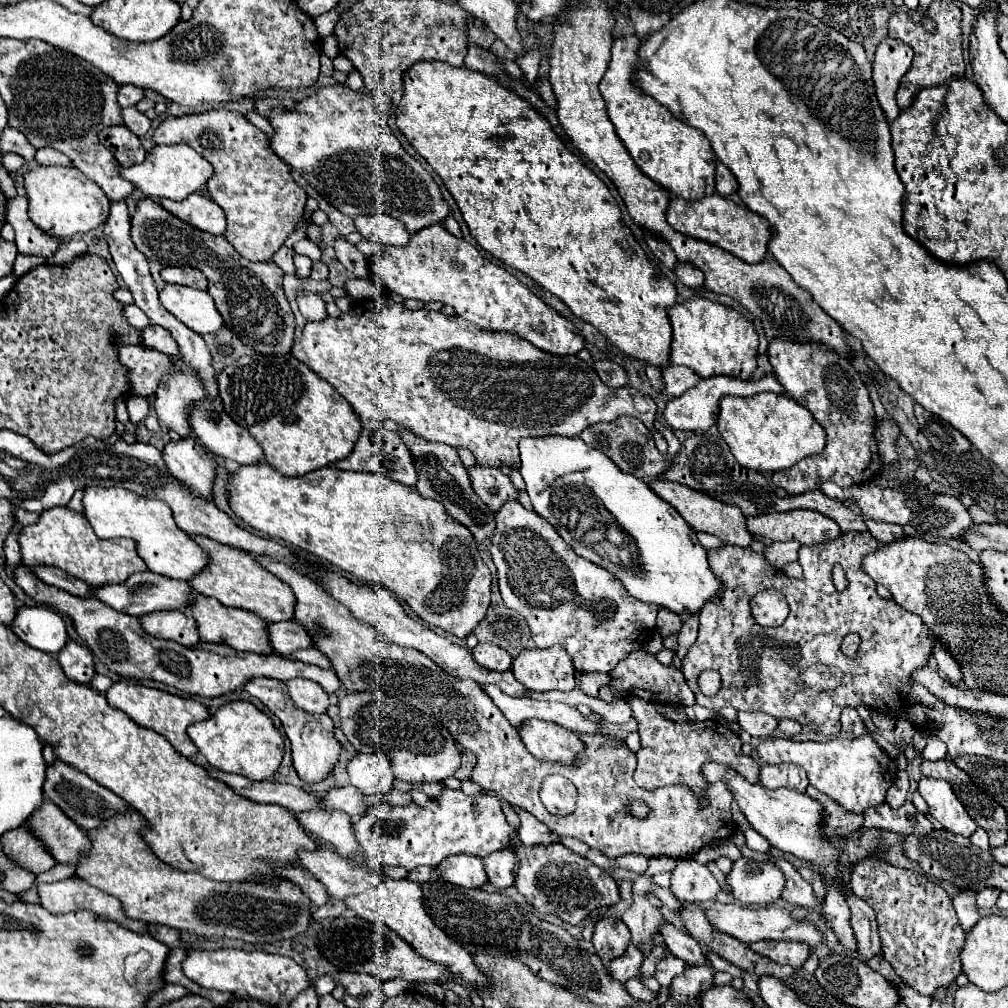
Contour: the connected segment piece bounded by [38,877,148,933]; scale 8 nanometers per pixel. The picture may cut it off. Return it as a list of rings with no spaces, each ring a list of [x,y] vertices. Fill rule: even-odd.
[[[68,877],[58,883],[42,883],[38,885],[38,893],[42,899],[42,907],[50,913],[68,913],[76,909],[92,911],[98,919],[114,921],[130,931],[148,933],[148,925],[142,921],[134,921],[120,913],[120,901],[110,897],[108,893],[84,883],[84,879]]]

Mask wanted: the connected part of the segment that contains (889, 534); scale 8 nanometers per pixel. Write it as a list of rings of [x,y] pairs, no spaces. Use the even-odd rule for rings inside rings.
[[[866,519],[866,527],[868,531],[876,537],[878,543],[892,543],[896,539],[900,539],[904,535],[902,527],[900,525],[892,525],[892,523],[878,523],[878,521],[870,521]]]

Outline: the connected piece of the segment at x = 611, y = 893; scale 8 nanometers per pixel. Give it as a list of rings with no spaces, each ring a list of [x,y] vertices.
[[[562,843],[548,847],[518,847],[520,869],[514,887],[526,897],[526,901],[540,913],[552,913],[564,923],[578,925],[590,911],[620,901],[618,883],[610,873],[590,863],[586,857],[576,855]]]

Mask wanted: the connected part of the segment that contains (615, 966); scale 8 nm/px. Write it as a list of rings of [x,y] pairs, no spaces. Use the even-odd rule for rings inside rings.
[[[630,943],[624,955],[618,959],[612,959],[606,967],[614,979],[618,979],[620,983],[626,983],[630,977],[638,975],[642,961],[644,961],[644,953],[634,943]]]

